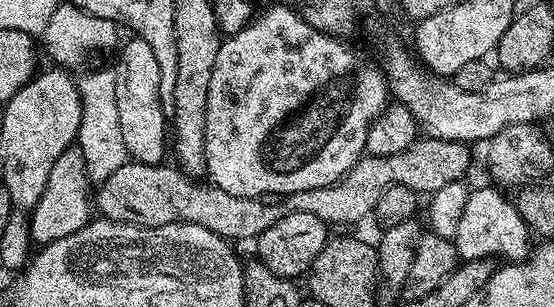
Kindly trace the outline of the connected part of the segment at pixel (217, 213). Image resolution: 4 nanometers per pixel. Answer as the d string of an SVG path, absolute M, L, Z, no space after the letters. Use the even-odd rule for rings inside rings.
M421 136L406 151L385 157L363 156L340 181L330 187L318 187L314 191L287 194L277 205L259 197L239 197L222 191L217 185L204 179L188 177L175 164L161 163L143 165L132 159L110 175L110 179L99 182L94 193L94 205L101 218L117 221L123 225L141 225L153 229L163 225L183 223L197 225L214 231L229 242L248 241L260 237L266 227L272 227L291 213L318 215L329 226L352 225L363 217L371 218L376 204L386 191L395 185L410 187L418 195L430 195L446 183L461 180L471 163L469 146L463 141L443 141L437 137Z

